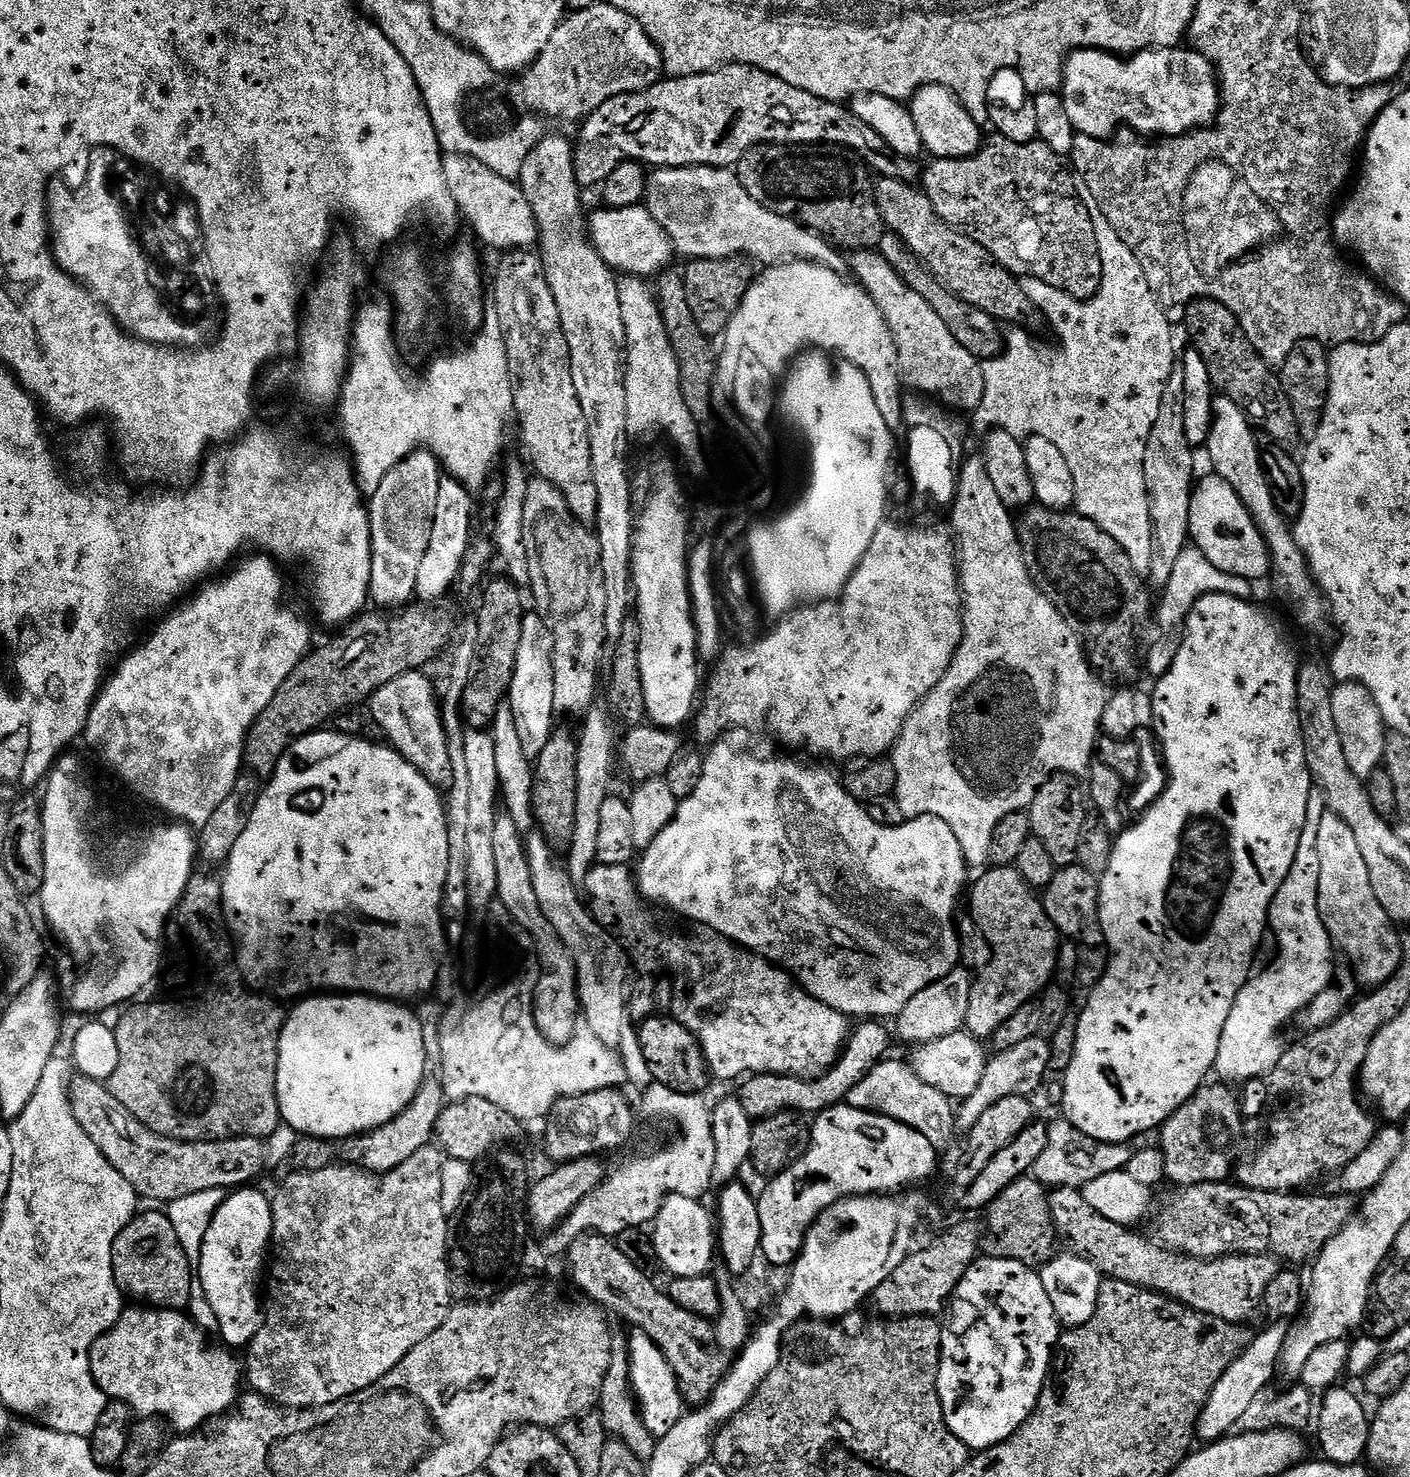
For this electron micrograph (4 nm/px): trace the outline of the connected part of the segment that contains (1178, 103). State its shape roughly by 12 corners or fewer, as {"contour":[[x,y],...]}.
{"contour":[[1187,47],[1064,61],[1082,136],[1148,138],[1215,121],[1213,61]]}

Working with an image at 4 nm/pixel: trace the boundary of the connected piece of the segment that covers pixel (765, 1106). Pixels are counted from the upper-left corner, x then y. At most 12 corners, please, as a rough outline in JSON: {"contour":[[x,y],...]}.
{"contour":[[878,1020],[851,1031],[840,1059],[815,1080],[759,1073],[738,1099],[754,1122],[843,1103],[887,1057]]}

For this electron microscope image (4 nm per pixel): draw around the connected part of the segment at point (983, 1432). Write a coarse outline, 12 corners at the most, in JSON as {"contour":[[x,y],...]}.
{"contour":[[977,1258],[940,1329],[948,1429],[1028,1421],[1062,1325],[1037,1269]]}

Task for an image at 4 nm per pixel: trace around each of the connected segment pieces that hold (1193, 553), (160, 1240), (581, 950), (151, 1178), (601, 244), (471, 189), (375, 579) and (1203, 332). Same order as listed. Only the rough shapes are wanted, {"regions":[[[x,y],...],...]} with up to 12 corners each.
{"regions":[[[1185,548],[1158,600],[1146,672],[1170,670],[1190,610],[1217,592],[1252,600],[1249,581]],[[141,1211],[112,1243],[121,1293],[187,1309],[194,1269],[171,1215]],[[541,833],[525,852],[543,916],[576,967],[585,1027],[619,1045],[624,948],[580,904]],[[76,1074],[74,1118],[160,1206],[239,1190],[266,1165],[249,1136],[154,1134],[107,1083]],[[647,207],[587,221],[592,245],[620,274],[652,278],[674,257]],[[460,152],[442,171],[482,243],[528,250],[534,210],[517,181]],[[400,460],[369,497],[369,597],[415,597],[433,534],[442,466]],[[1217,300],[1183,327],[1228,396],[1281,450],[1302,444],[1279,375]]]}

